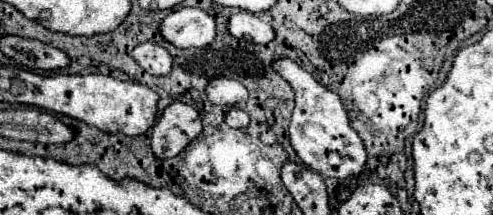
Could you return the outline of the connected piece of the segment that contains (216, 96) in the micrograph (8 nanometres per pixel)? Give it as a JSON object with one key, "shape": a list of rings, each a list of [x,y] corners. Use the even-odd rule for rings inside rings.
{"shape":[[[215,78],[207,84],[207,98],[213,104],[241,104],[245,102],[245,98],[249,98],[247,88],[237,82],[237,80],[229,80],[229,78]]]}

